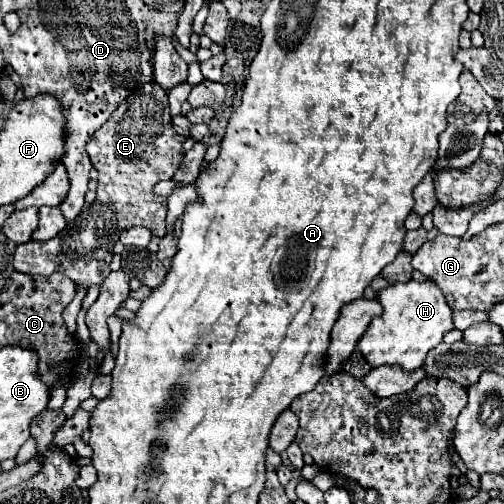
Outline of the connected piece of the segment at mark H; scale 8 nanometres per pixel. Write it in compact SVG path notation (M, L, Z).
M434 281L392 283L378 291L378 301L384 311L372 319L356 345L356 349L372 367L398 365L406 371L414 371L422 365L426 353L442 341L444 333L454 329L452 309Z

